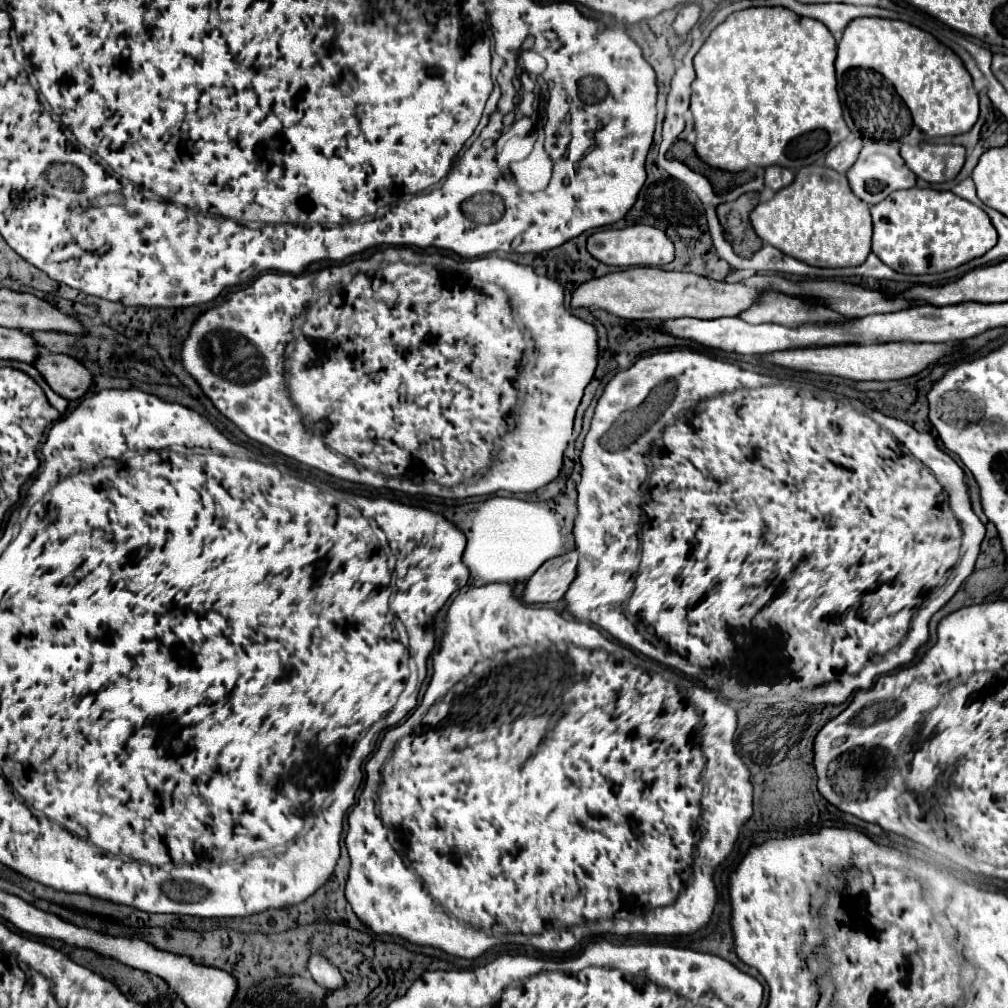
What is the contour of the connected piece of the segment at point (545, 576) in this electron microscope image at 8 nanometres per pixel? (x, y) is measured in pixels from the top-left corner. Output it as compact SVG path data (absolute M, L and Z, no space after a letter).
M576 550L546 560L526 582L522 600L526 604L558 602L576 576L576 562L578 562Z

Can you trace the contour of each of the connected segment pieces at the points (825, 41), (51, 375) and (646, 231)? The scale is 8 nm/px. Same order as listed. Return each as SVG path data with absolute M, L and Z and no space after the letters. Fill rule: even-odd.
M748 8L748 10L740 10L730 14L704 42L704 46L698 50L698 54L694 56L694 70L696 70L696 80L692 82L692 102L690 102L690 110L694 116L694 130L696 130L696 154L712 168L720 168L720 170L728 170L728 172L742 172L750 166L784 166L790 168L792 172L796 172L802 166L808 164L822 164L822 160L826 158L826 154L840 142L844 140L850 130L843 118L843 108L838 98L838 85L836 74L834 74L834 58L836 58L836 42L832 38L832 34L828 32L828 28L824 24L820 24L818 20L812 18L802 18L798 14L794 14L788 8Z
M42 352L36 358L34 368L42 374L48 386L66 400L82 398L92 384L90 372L78 360L66 354Z
M628 226L622 230L602 230L588 238L588 252L608 266L666 266L674 260L674 244L654 226Z

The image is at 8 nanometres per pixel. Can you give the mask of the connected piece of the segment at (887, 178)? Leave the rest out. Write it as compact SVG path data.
M868 142L862 148L862 152L860 152L858 160L854 162L854 166L846 172L846 178L850 182L852 192L870 206L882 202L886 196L890 196L896 190L914 188L914 184L916 184L916 174L906 166L906 162L902 160L898 148L894 148L886 142Z

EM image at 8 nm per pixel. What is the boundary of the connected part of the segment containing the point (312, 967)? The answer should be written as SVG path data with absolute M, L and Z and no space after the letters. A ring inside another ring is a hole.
M310 954L306 968L312 974L312 978L328 990L336 990L336 988L345 986L340 970L324 954Z

